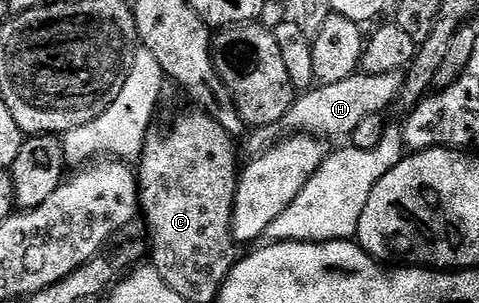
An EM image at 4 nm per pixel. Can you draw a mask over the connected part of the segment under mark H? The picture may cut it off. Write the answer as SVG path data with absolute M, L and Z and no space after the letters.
M397 70L396 72L388 72L384 76L368 76L367 74L363 74L361 72L357 74L353 74L352 76L348 76L348 80L340 80L340 84L328 84L327 86L315 85L313 88L299 93L293 104L288 108L288 112L282 118L280 123L281 129L286 129L286 132L297 132L300 134L312 134L317 136L322 140L331 140L330 138L342 138L345 136L353 136L356 132L356 128L360 128L360 124L363 120L366 119L367 116L376 116L377 114L385 115L387 113L386 109L389 111L391 107L393 107L395 100L400 96L400 92L402 91L402 84L404 81L403 71Z

